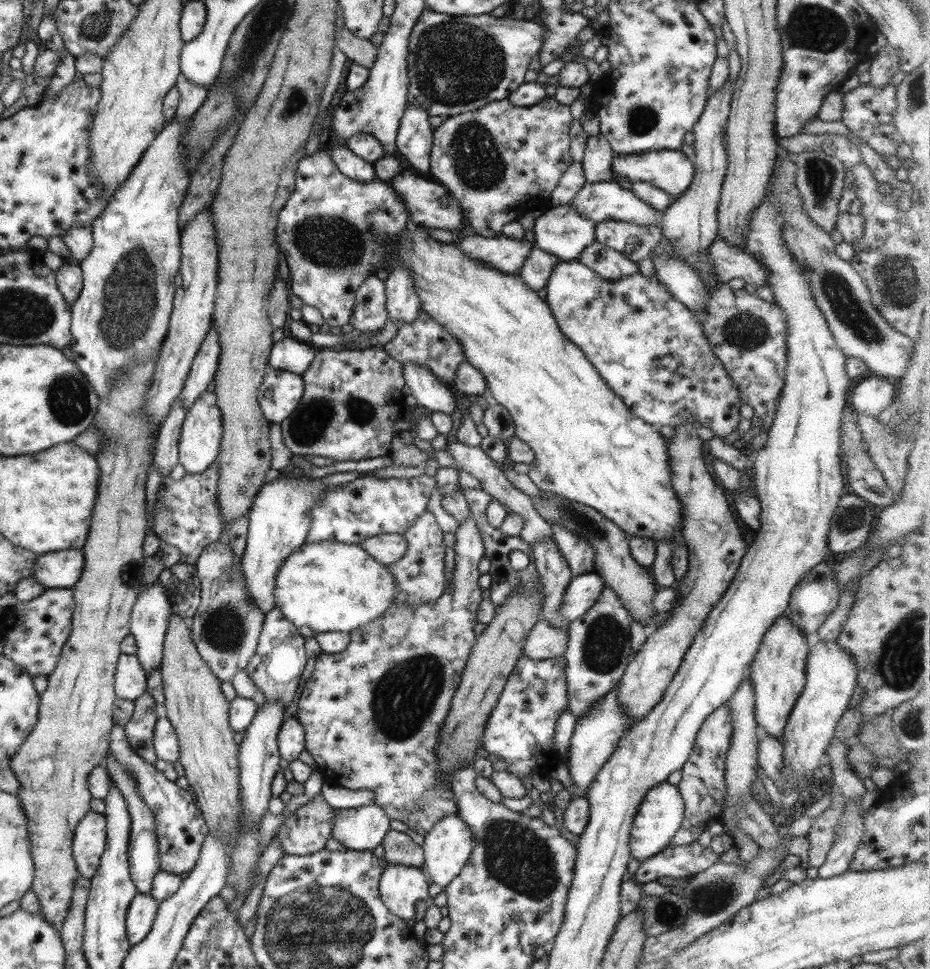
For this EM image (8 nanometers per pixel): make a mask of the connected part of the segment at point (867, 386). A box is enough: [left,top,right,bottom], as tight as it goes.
[850,375,895,418]

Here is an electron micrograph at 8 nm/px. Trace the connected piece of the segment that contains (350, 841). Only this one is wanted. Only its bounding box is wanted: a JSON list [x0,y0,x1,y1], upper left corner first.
[330,803,389,851]

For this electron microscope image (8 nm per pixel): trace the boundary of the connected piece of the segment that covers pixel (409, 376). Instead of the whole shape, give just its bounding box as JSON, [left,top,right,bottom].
[402,362,457,417]

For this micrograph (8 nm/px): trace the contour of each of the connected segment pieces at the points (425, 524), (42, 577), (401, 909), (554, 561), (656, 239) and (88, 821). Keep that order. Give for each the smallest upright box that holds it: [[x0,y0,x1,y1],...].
[[387,510,446,607],[32,548,84,589],[378,863,434,922],[529,538,572,634],[594,220,663,264],[72,811,106,879]]

